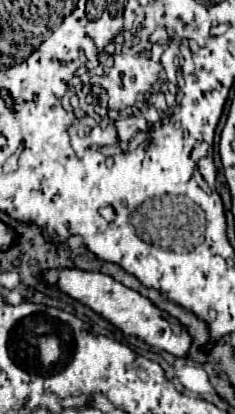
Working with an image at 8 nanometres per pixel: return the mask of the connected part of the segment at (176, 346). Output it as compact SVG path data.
M57 269L57 271L59 271L59 279L55 285L49 285L49 287L55 287L61 293L69 295L71 299L93 309L111 325L115 325L119 331L123 331L125 335L135 335L143 339L145 343L149 343L151 347L159 347L177 357L187 355L189 345L191 345L189 333L183 329L183 325L177 319L157 309L147 297L139 295L133 289L127 289L125 285L121 285L119 281L103 273L91 273L91 271L81 271L81 269Z

